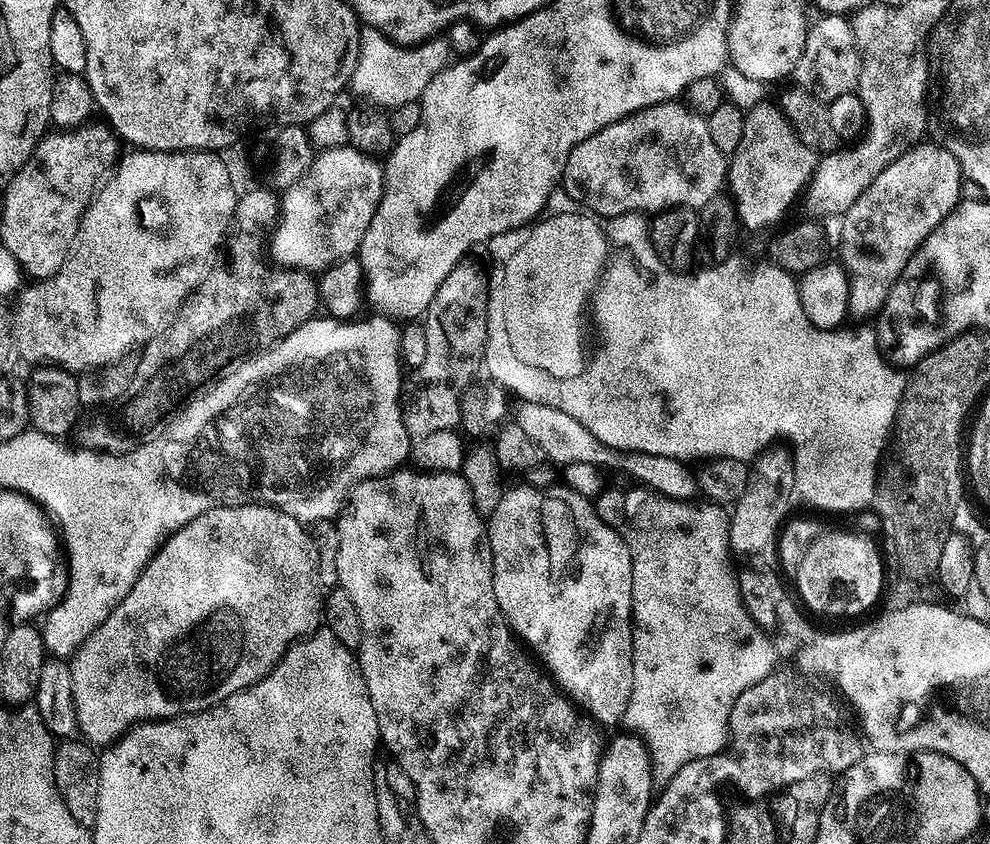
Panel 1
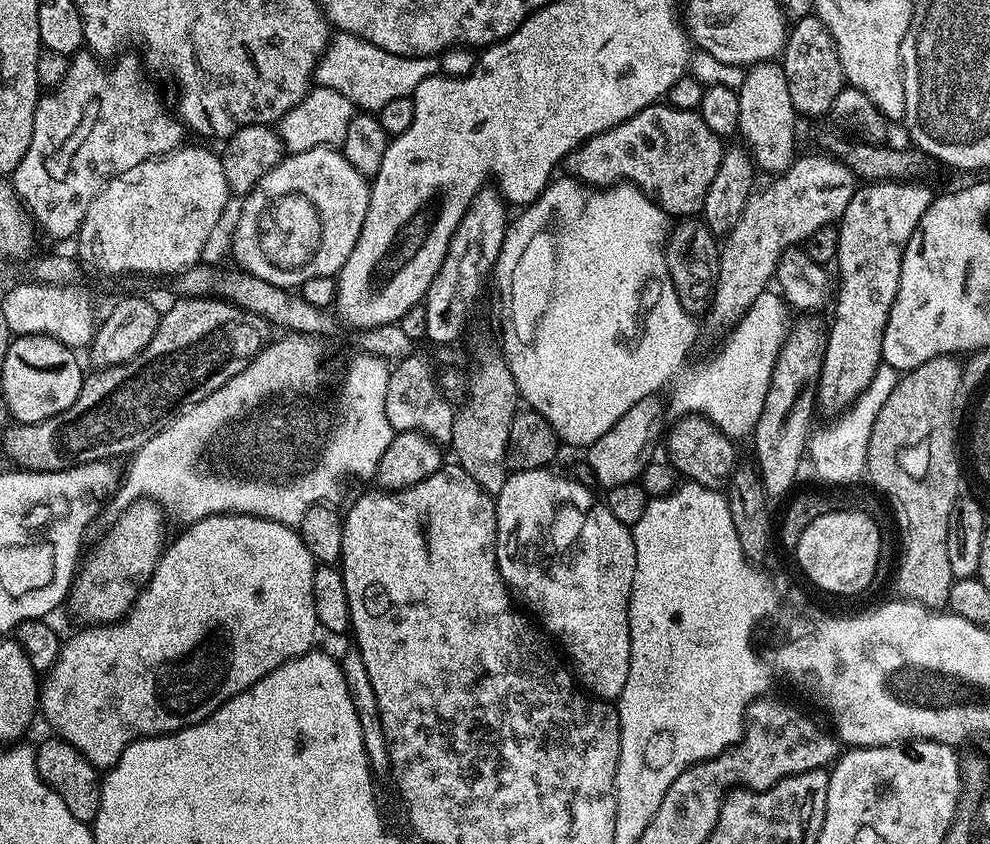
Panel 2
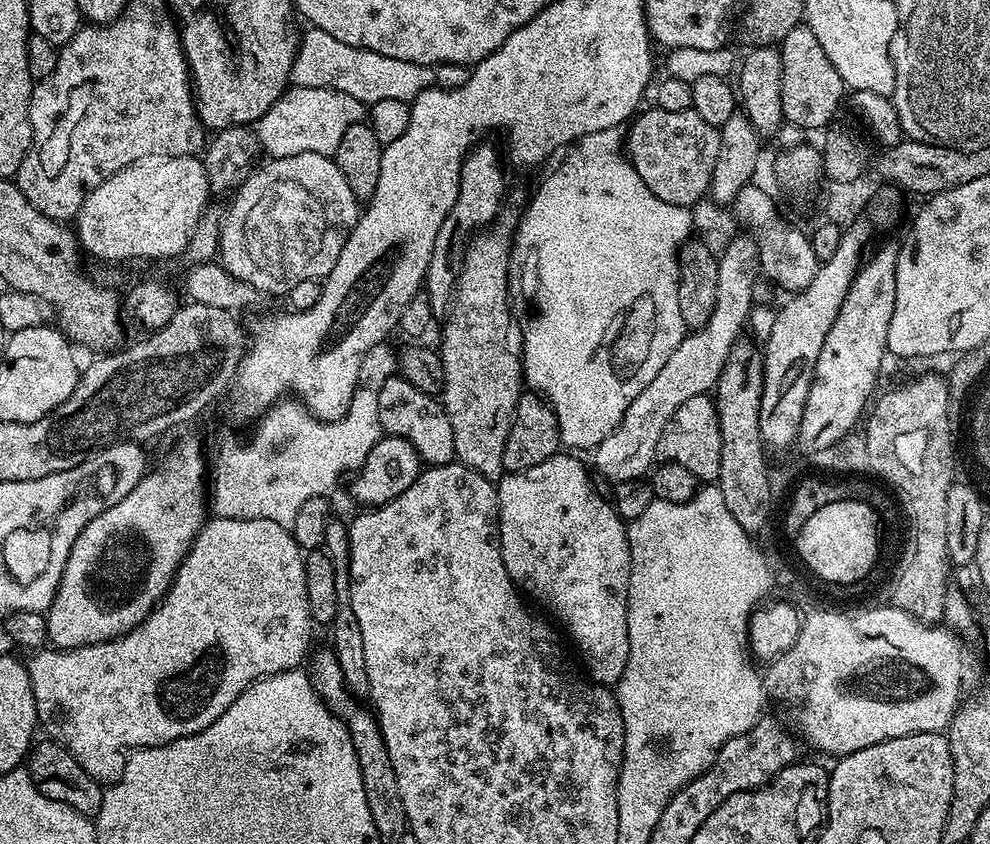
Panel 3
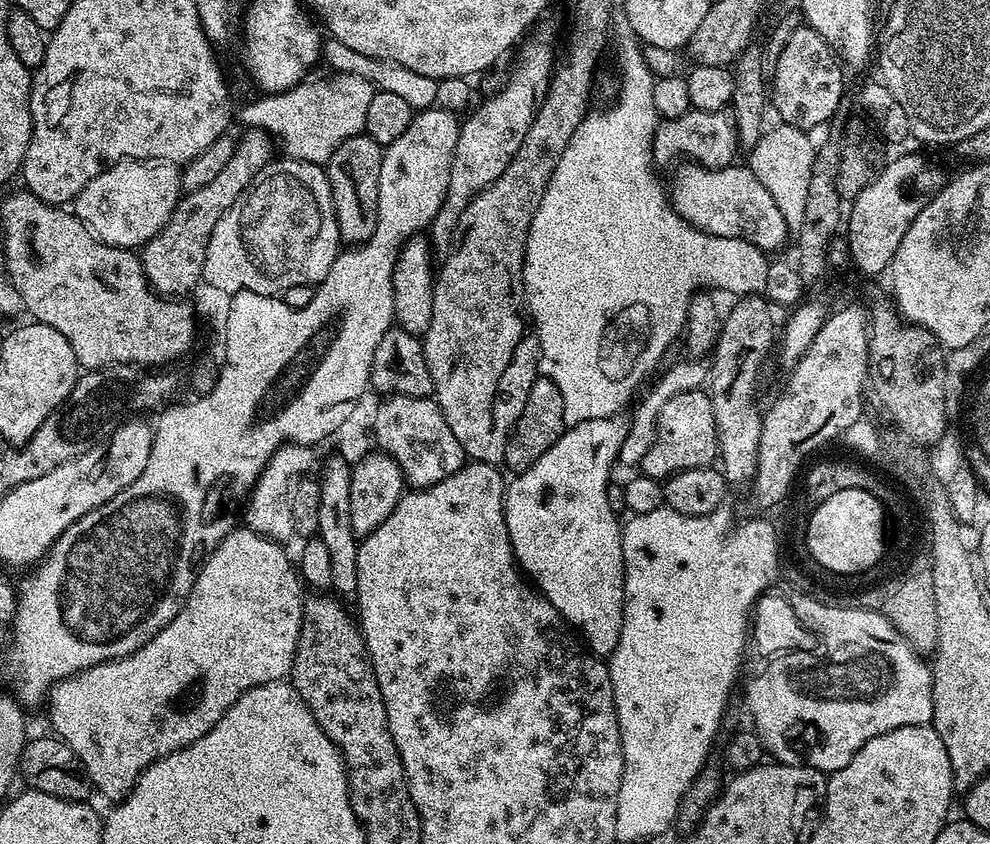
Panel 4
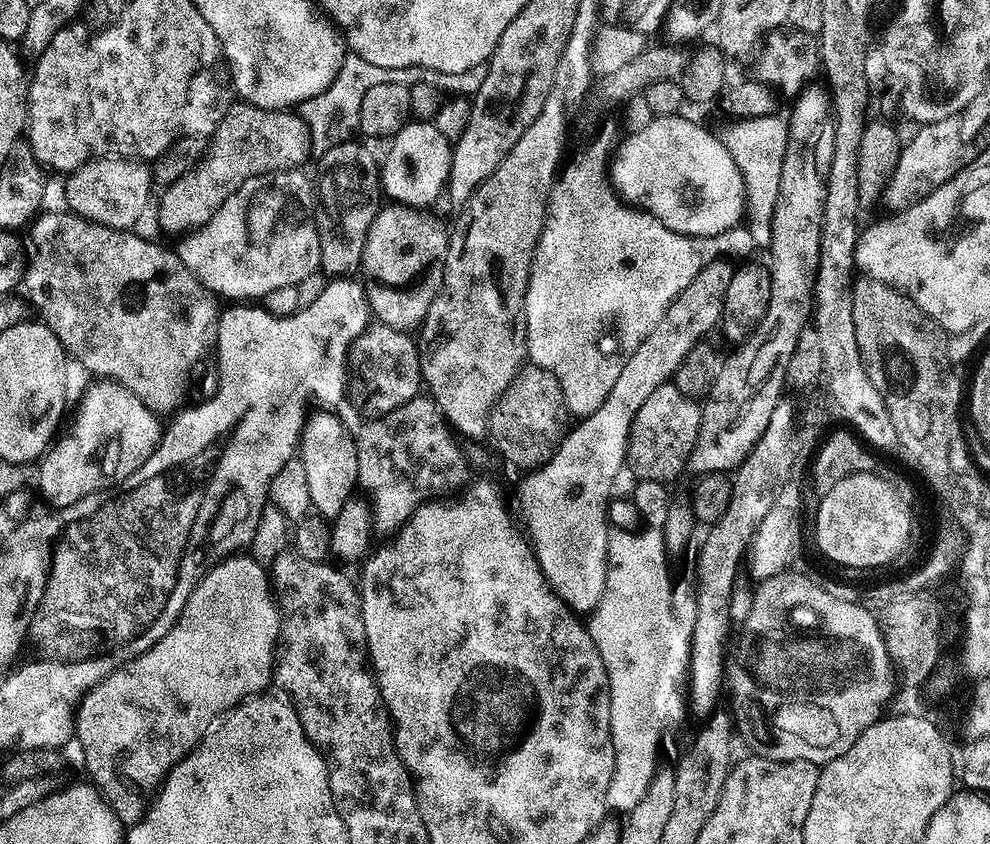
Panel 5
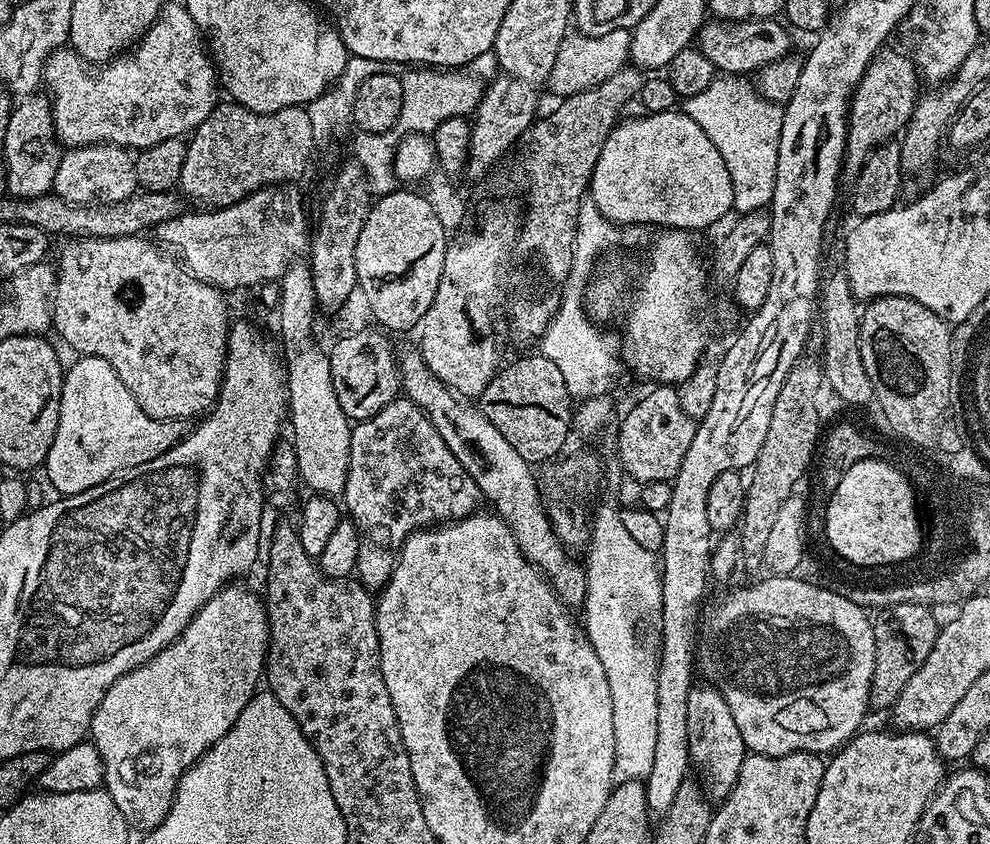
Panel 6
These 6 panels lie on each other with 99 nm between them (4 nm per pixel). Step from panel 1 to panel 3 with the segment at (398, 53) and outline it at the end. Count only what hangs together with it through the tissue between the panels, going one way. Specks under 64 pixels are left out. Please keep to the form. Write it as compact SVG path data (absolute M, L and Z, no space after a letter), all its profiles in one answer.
M309 27L307 31L308 33L303 33L292 67L291 83L297 88L333 88L336 91L345 91L365 106L371 106L386 102L386 98L411 102L418 94L436 84L435 67L402 62L398 58L386 58L386 54L378 54L374 50L358 46L346 46L346 42L338 42L338 38L326 34L326 30L321 28Z

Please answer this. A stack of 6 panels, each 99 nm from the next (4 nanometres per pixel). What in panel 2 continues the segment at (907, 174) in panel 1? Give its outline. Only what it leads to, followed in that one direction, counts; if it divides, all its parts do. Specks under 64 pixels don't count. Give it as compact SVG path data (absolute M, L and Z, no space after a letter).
M881 180L879 182L868 182L863 186L857 187L854 198L850 198L850 206L846 206L846 210L840 215L838 227L840 233L838 234L838 254L836 255L834 264L835 267L840 267L840 280L838 276L838 287L834 292L834 308L836 304L836 313L832 316L832 329L827 329L826 335L828 344L824 347L824 361L822 362L822 370L820 371L820 387L818 389L819 401L830 406L838 406L837 408L844 408L851 405L852 401L864 392L866 386L873 380L877 368L882 363L880 351L882 350L882 338L886 330L886 322L890 318L890 310L894 306L894 298L898 294L898 286L900 285L900 275L902 274L902 258L906 246L910 242L910 238L916 233L916 228L920 224L922 214L926 214L926 210L931 206L934 199L934 192L931 192L924 184L912 184L916 182L909 182L905 180Z

